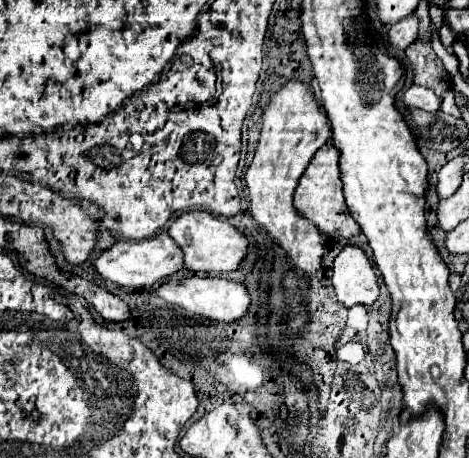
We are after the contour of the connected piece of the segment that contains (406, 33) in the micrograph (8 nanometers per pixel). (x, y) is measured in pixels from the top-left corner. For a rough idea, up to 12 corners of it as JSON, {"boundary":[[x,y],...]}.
{"boundary":[[417,16],[389,26],[389,48],[405,50],[417,38]]}

